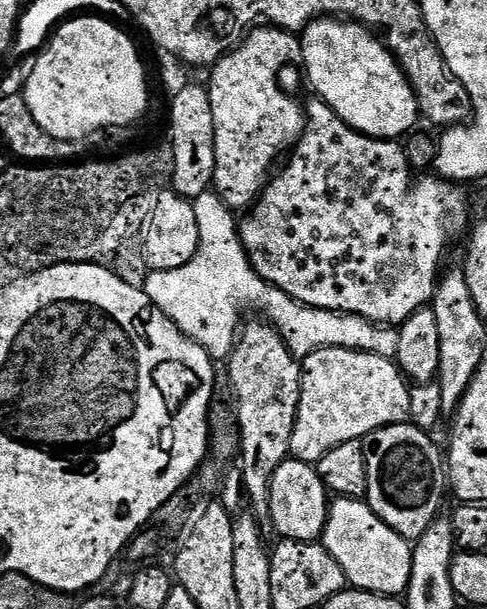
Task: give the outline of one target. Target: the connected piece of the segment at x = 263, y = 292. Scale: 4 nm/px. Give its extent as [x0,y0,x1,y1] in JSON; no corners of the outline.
[144,192,398,360]

